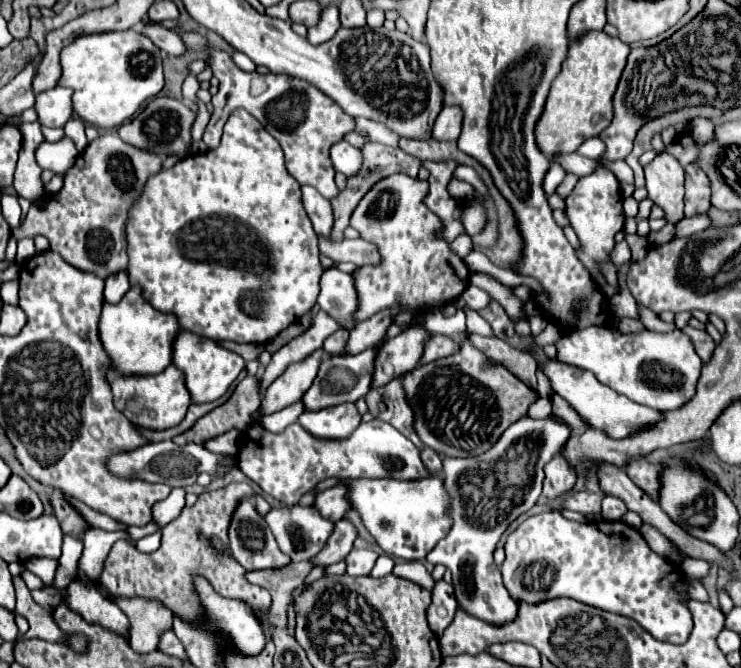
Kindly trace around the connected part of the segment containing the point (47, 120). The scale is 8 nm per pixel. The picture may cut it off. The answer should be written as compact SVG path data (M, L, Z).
M54 87L46 93L38 93L36 97L36 111L38 121L46 127L64 127L66 121L74 115L72 113L72 89L68 87Z

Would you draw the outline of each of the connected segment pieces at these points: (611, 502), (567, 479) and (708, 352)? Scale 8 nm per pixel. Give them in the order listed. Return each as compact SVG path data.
M604 497L602 501L602 517L610 521L618 521L626 513L626 505L616 497Z
M556 453L556 457L552 457L552 461L544 467L544 473L546 473L546 479L544 479L542 495L550 497L550 499L570 491L576 483L576 473L568 465L568 461L564 459L562 453Z
M684 327L682 331L692 339L692 345L694 345L694 349L696 349L696 353L700 355L700 359L702 359L704 363L708 363L710 357L712 357L712 351L714 351L714 341L712 341L712 337L710 337L706 331L698 331L698 329L692 329L692 327Z

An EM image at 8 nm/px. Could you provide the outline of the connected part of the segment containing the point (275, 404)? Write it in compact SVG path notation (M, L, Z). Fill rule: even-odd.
M324 349L314 351L308 359L302 359L298 363L292 363L286 367L286 373L282 373L266 391L264 399L262 399L262 413L270 415L276 413L288 405L292 405L294 401L300 401L302 395L308 391L308 387L312 385L320 361L322 361Z

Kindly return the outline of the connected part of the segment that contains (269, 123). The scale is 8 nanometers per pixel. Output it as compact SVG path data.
M180 31L178 33L182 43L192 51L206 51L206 59L210 61L214 77L220 81L218 93L212 97L212 117L204 131L204 143L210 149L216 149L222 137L222 127L228 119L228 115L236 107L244 107L250 115L260 117L260 123L264 129L278 139L278 143L284 149L286 155L286 169L300 185L312 185L316 187L326 199L336 197L340 189L334 183L334 167L330 161L330 147L336 141L342 141L346 133L356 129L356 121L346 115L336 101L332 101L328 95L320 93L314 85L308 85L308 81L302 81L298 77L290 77L294 83L284 83L284 75L260 75L260 73L246 73L238 69L232 61L232 57L226 51L220 49L208 49L208 43L202 35Z

